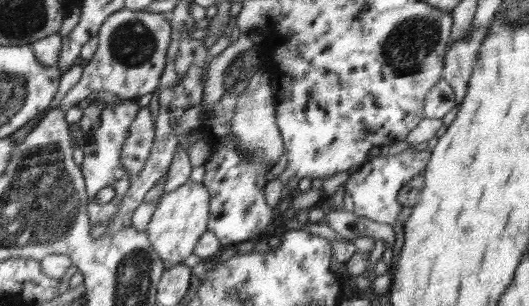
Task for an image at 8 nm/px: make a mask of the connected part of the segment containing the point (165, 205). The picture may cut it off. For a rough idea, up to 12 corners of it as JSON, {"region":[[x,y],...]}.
{"region":[[207,188],[162,195],[146,230],[162,260],[194,253],[208,230]]}

